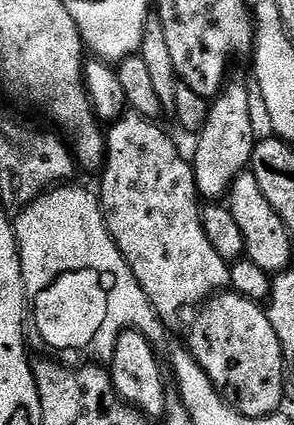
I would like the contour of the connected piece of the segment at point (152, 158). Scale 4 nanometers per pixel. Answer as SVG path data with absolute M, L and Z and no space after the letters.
M128 112L121 120L114 122L105 133L106 163L101 169L102 192L100 203L106 215L106 225L114 245L122 251L122 256L132 265L132 274L152 302L159 316L169 318L185 308L193 309L221 293L230 284L230 268L218 259L202 226L200 195L194 181L191 161L178 153L174 140L158 128L153 121L139 114Z

